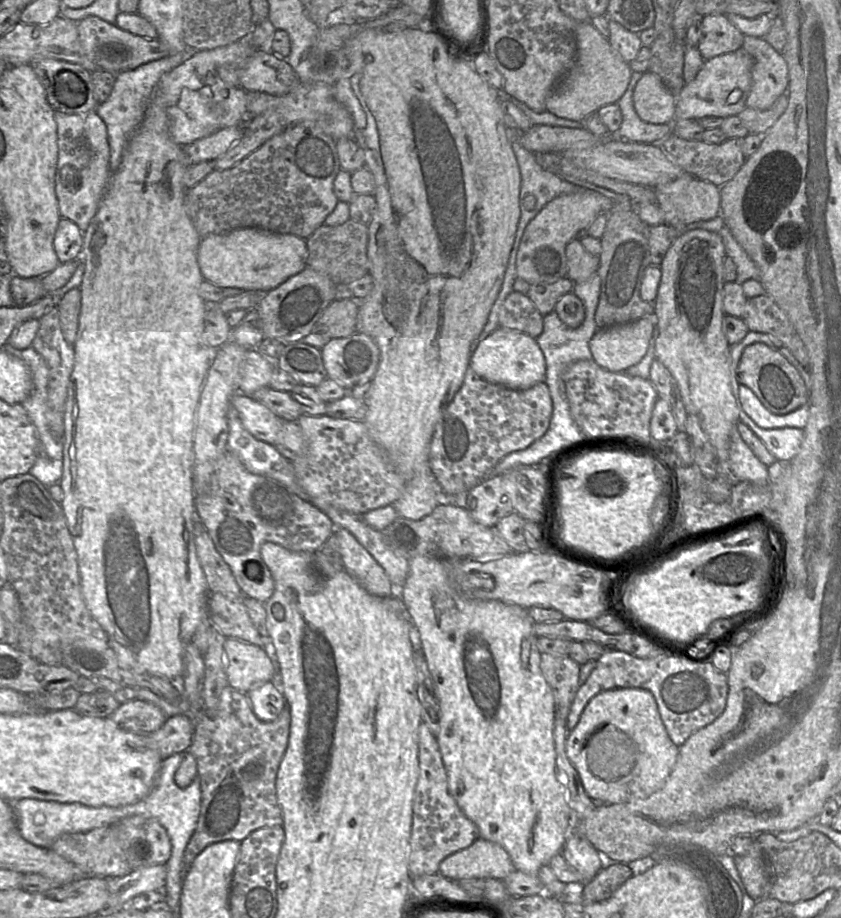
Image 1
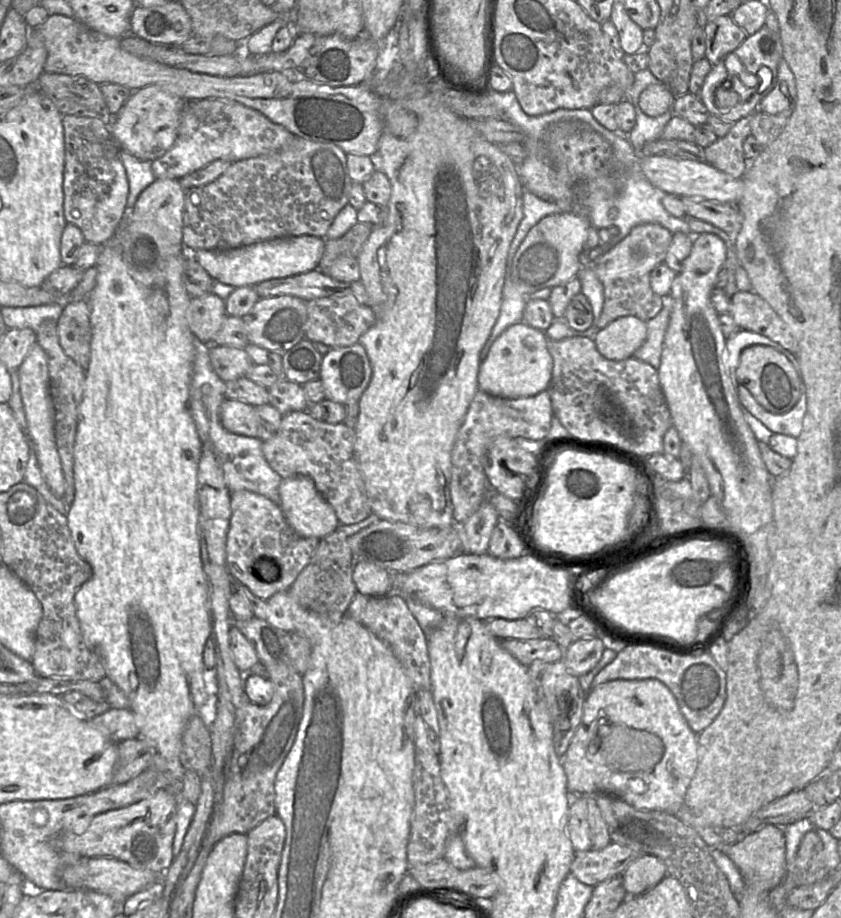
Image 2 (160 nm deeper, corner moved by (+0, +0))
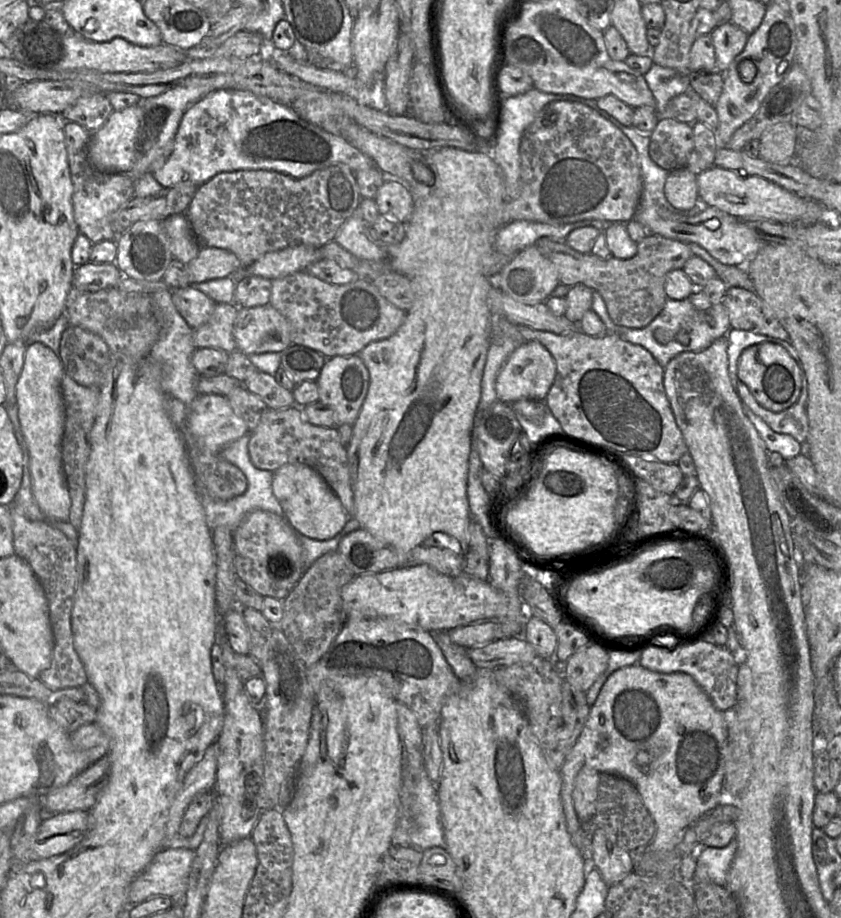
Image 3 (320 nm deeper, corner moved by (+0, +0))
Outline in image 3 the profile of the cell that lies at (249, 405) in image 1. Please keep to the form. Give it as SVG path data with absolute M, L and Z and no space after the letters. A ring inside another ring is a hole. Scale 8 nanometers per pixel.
M199 394L188 407L186 426L193 438L193 443L190 442L189 451L187 450L188 458L203 505L204 501L230 500L244 494L248 488L246 476L237 466L226 461L221 452L227 445L250 432L227 397Z

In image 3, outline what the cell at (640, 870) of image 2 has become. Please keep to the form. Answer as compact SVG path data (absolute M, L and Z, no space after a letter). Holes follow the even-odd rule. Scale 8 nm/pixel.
M638 663L613 672L602 686L578 739L559 770L567 830L584 859L591 860L592 827L579 820L572 800L575 779L583 767L623 777L634 785L654 820L655 834L648 847L636 853L633 872L639 875L655 874L660 869L659 855L666 856L668 852L673 852L685 829L723 803L727 740L728 724L724 713L713 705L690 675L655 672Z

